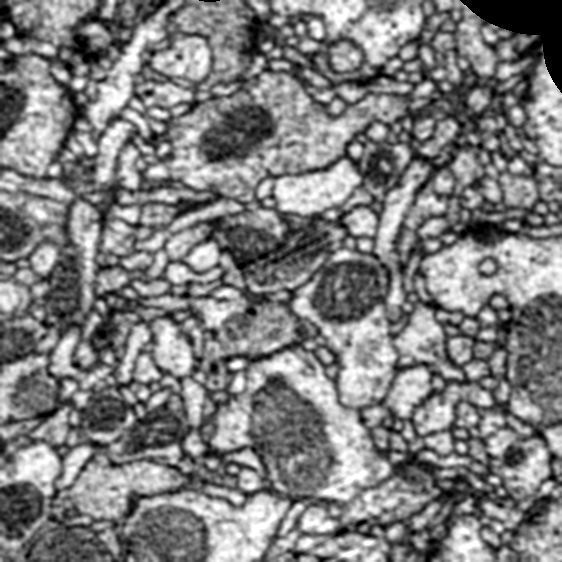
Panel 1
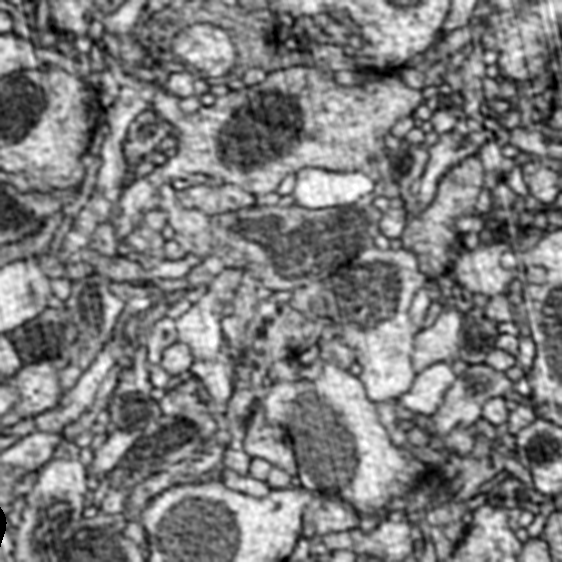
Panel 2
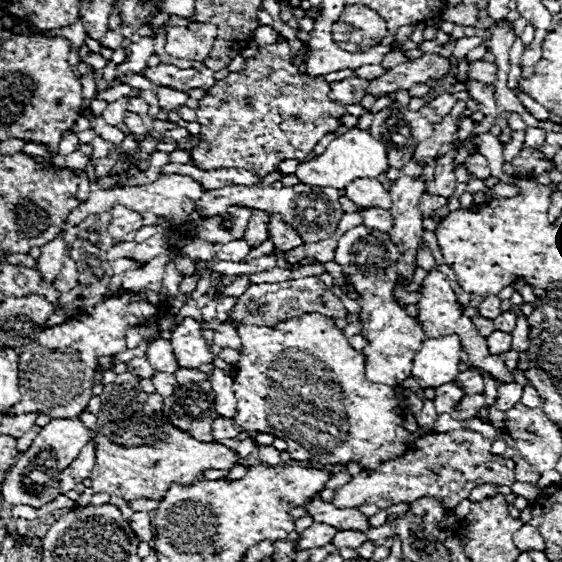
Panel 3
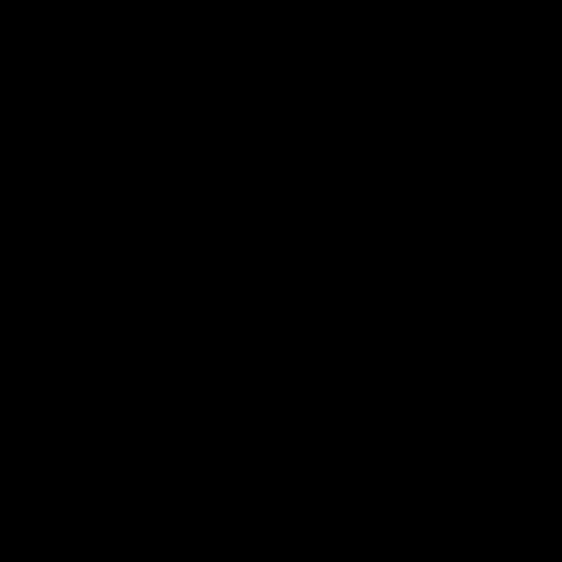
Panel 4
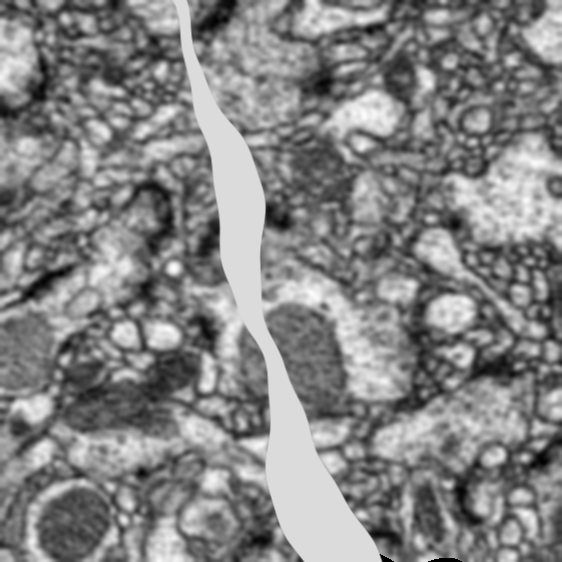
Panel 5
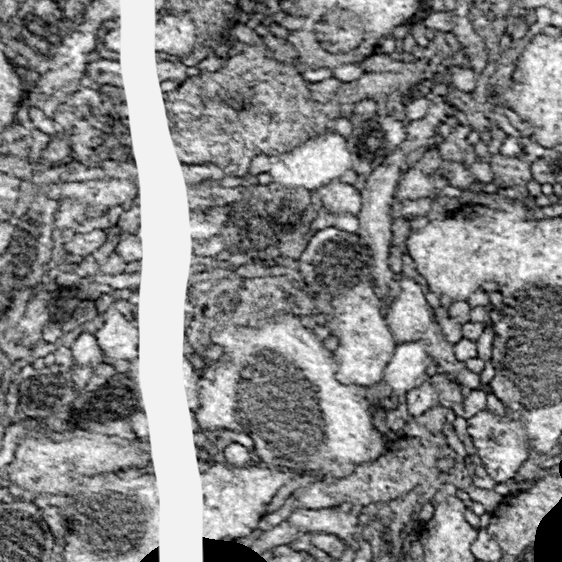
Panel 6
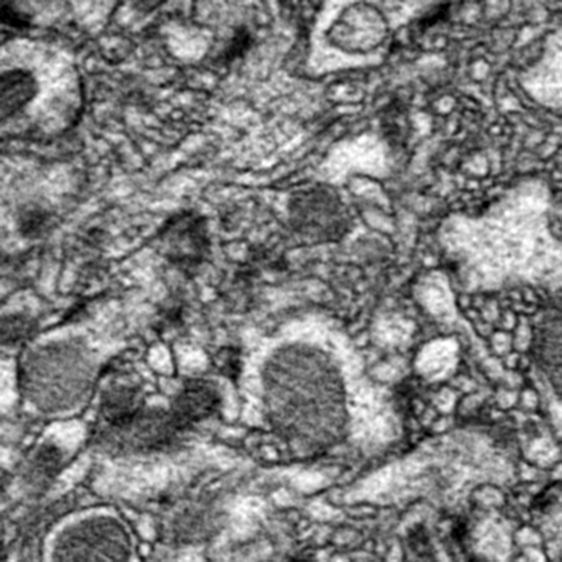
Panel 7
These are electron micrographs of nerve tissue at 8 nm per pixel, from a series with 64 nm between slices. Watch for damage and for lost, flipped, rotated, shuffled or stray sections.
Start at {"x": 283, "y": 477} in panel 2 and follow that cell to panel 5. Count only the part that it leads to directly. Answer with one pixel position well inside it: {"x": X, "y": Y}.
{"x": 241, "y": 422}

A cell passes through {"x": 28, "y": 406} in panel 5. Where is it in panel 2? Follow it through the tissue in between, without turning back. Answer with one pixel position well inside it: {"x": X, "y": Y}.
{"x": 56, "y": 507}

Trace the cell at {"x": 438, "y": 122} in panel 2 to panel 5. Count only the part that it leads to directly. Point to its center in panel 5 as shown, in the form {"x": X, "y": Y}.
{"x": 450, "y": 63}

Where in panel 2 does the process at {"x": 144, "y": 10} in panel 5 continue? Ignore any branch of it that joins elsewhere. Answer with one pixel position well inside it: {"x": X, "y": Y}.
{"x": 204, "y": 45}

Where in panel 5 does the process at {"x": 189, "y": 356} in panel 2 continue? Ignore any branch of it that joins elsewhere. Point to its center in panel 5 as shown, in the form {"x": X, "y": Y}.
{"x": 126, "y": 335}

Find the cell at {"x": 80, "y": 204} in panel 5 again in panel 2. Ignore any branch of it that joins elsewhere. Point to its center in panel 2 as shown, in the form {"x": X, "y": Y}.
{"x": 148, "y": 241}

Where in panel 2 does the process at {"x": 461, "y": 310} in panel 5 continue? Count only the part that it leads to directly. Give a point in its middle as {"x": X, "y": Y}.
{"x": 428, "y": 392}

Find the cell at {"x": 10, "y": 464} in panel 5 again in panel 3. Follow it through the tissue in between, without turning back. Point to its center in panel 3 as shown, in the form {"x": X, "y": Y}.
{"x": 72, "y": 476}

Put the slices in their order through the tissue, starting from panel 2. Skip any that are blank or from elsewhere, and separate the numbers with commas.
2, 1, 6, 3, 7, 5

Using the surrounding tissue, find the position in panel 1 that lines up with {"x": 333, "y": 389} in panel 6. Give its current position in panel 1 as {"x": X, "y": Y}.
{"x": 337, "y": 412}

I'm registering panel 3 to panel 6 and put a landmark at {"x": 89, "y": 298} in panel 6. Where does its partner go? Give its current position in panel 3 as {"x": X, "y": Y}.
{"x": 159, "y": 302}

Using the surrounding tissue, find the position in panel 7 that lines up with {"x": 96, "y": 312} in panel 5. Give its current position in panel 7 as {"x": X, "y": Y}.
{"x": 133, "y": 336}

